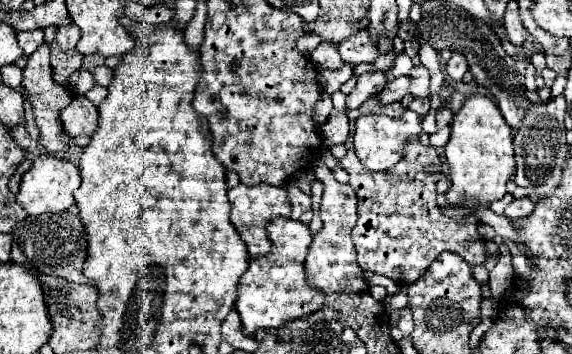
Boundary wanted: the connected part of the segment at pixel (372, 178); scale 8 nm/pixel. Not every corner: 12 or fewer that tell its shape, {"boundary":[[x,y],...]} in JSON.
{"boundary":[[416,138],[386,172],[340,166],[362,270],[412,284],[440,252],[486,262],[474,216],[436,204],[440,156]]}

